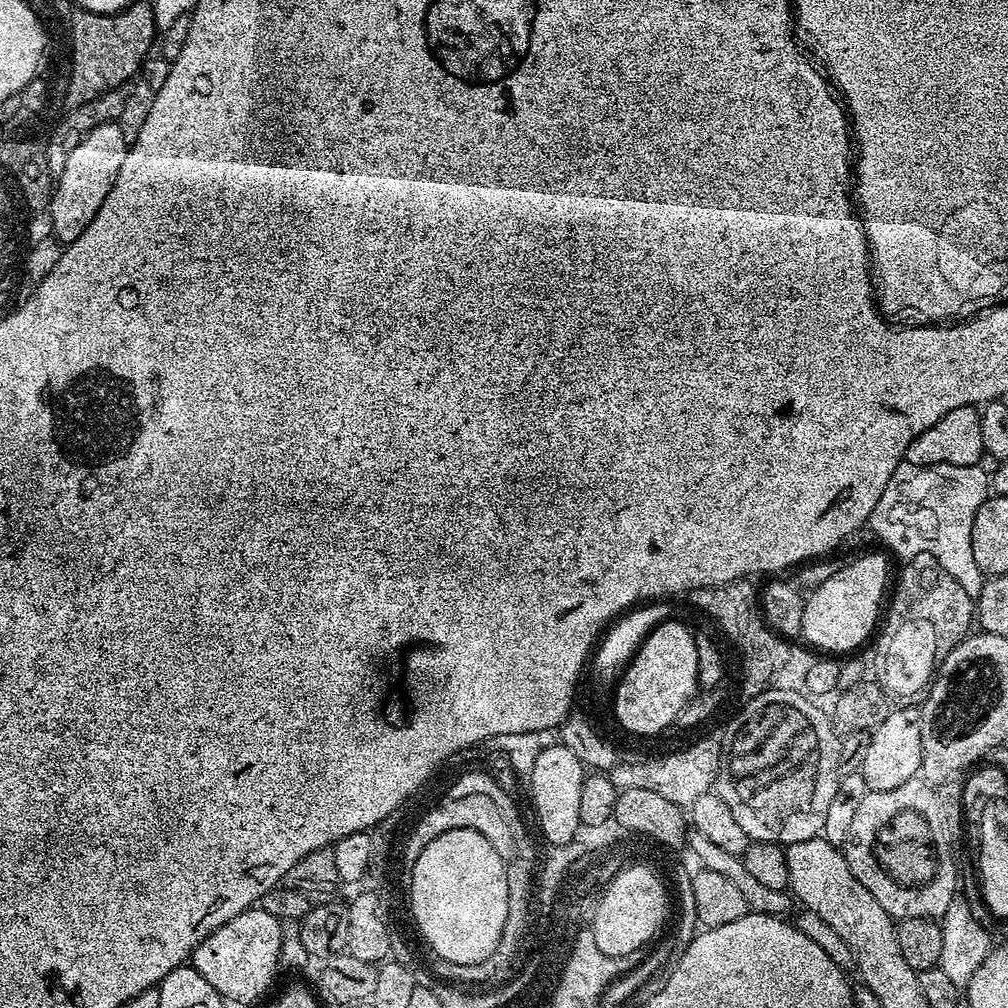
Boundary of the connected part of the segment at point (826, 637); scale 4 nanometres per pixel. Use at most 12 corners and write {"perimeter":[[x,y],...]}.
{"perimeter":[[883,551],[841,563],[806,598],[800,636],[824,654],[877,631]]}

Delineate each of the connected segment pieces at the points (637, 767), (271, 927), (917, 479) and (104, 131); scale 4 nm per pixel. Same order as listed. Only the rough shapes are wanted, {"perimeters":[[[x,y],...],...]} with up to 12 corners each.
{"perimeters":[[[716,741],[653,760],[617,763],[618,790],[654,790],[692,805],[713,791],[722,759]],[[253,906],[192,951],[225,1001],[252,1004],[281,971],[281,920]],[[980,464],[894,470],[870,521],[893,557],[925,552],[974,598],[990,495]],[[95,128],[70,152],[48,206],[73,244],[126,162],[120,128]]]}

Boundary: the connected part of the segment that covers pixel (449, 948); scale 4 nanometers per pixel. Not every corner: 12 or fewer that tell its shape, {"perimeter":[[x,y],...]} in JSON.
{"perimeter":[[474,830],[413,866],[415,931],[438,956],[488,958],[508,870]]}

